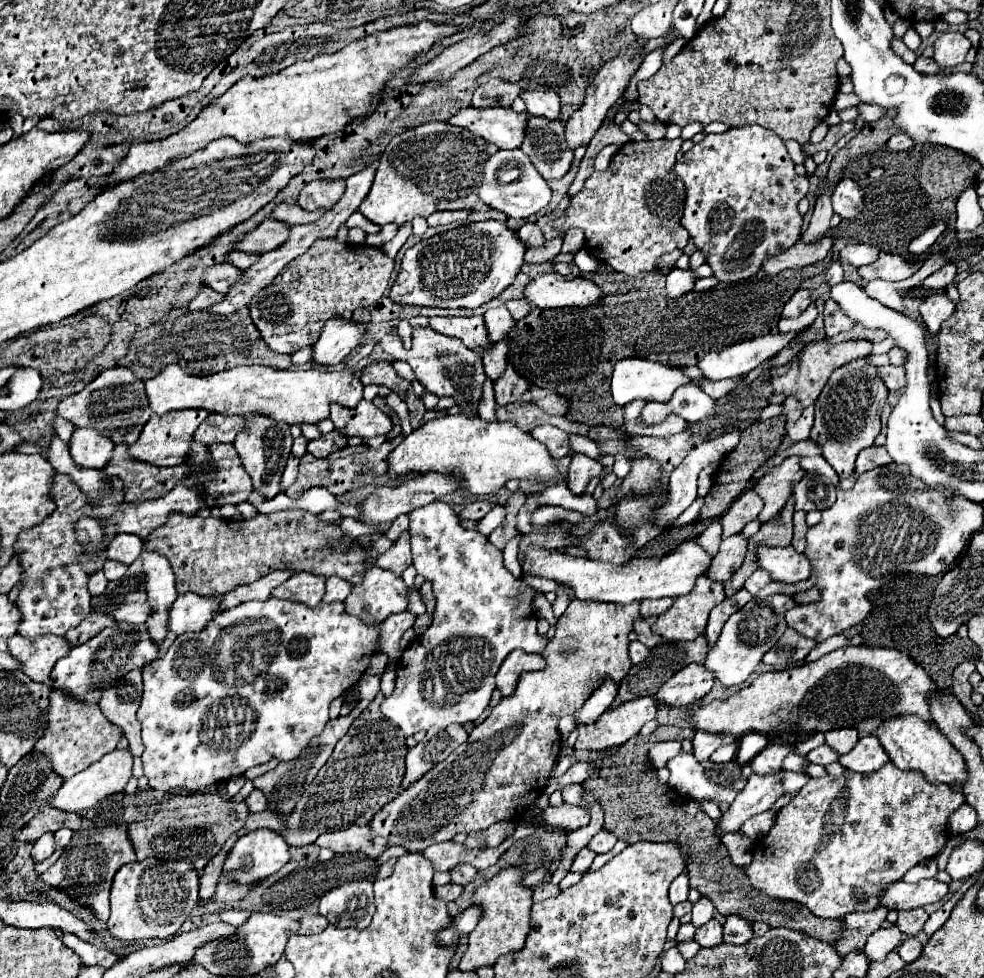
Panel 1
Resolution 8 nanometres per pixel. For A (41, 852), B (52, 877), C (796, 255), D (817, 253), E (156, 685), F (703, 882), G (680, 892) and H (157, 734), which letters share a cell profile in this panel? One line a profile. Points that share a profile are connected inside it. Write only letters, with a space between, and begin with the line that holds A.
A
B
C D
E H
F
G

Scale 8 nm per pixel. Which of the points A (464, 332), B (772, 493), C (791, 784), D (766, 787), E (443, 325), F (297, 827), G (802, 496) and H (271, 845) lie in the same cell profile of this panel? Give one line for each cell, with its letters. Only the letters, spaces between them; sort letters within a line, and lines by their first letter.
A E
B
C
D
F
G
H

